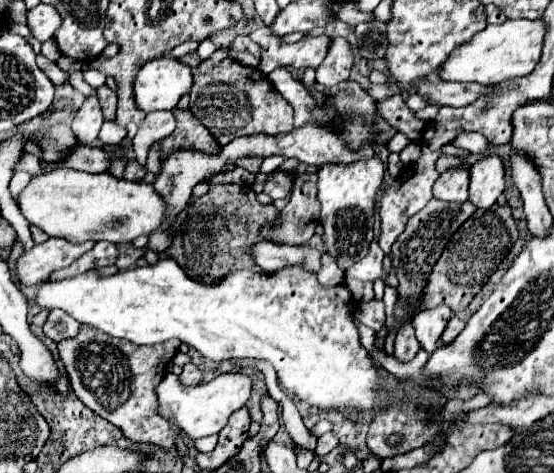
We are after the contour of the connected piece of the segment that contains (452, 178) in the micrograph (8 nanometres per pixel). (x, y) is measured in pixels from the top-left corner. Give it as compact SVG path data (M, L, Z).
M470 168L468 170L446 170L434 184L434 198L448 202L464 202L468 198Z

